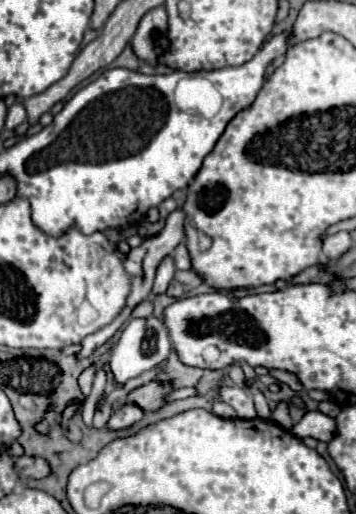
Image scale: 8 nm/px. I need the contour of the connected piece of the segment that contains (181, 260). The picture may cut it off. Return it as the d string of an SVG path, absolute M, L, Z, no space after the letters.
M177 245L177 249L173 251L173 261L177 269L191 269L191 259L185 245Z

